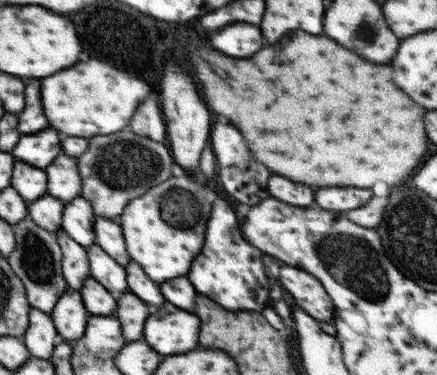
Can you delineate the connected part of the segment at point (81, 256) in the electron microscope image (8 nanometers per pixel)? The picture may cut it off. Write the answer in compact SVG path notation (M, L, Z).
M62 228L58 232L64 251L64 278L70 289L79 291L89 277L89 258L85 246L72 240Z

